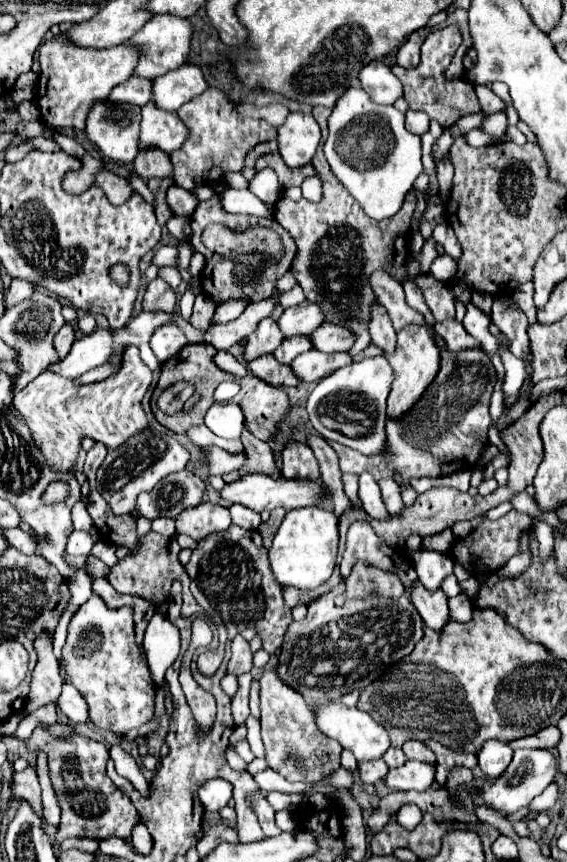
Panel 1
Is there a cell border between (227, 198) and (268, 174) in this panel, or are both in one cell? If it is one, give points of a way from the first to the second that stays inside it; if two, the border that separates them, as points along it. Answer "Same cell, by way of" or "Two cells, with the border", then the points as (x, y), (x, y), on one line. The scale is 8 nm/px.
Two cells, with the border (248, 189), (252, 194), (254, 194), (254, 196), (260, 198), (260, 200), (263, 200), (264, 202), (269, 202), (273, 205)

